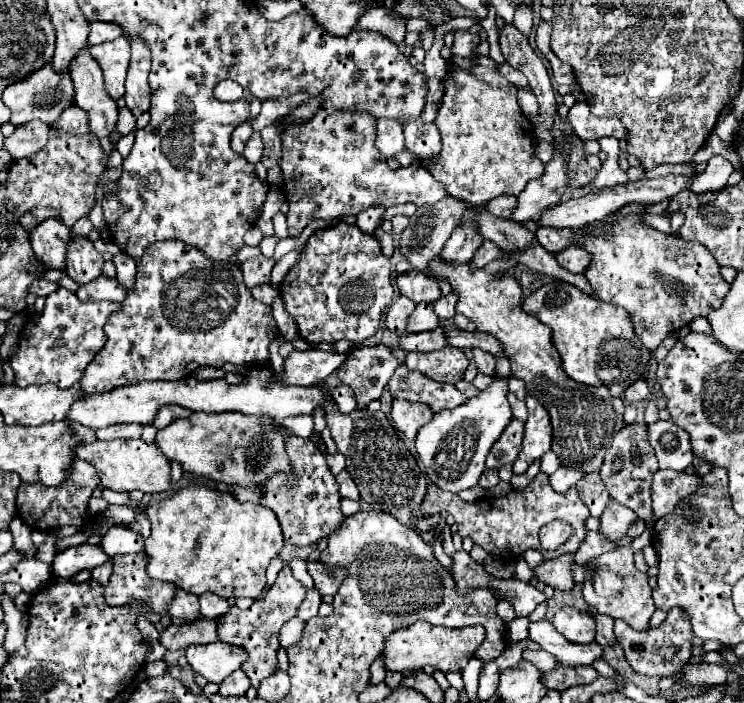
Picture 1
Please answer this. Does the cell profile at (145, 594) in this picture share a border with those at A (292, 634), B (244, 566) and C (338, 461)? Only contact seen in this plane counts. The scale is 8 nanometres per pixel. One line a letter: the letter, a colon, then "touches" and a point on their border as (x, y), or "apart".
A: apart
B: touches (155, 577)
C: apart

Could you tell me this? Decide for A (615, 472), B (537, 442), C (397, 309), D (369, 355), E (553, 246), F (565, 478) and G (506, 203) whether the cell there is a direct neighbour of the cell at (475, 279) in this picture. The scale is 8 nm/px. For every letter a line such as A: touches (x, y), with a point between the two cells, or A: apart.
A: touches (609, 445)
B: touches (547, 414)
C: apart
D: apart
E: apart
F: touches (573, 468)
G: apart

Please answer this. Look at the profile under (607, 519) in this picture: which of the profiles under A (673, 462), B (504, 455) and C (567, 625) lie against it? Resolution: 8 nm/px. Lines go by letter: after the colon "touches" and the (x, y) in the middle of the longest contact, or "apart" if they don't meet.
A: apart
B: apart
C: apart

